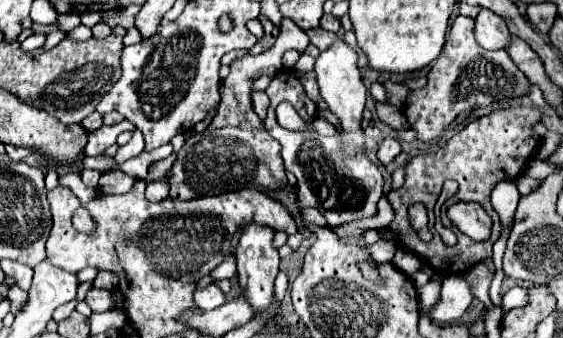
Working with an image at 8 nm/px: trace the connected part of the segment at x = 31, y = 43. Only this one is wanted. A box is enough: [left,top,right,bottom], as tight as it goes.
[21,31,45,51]

